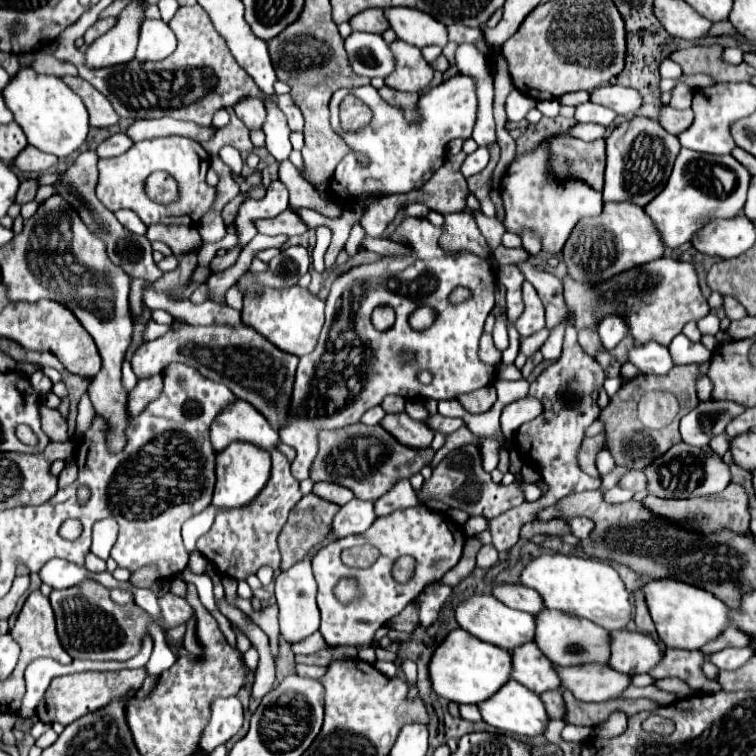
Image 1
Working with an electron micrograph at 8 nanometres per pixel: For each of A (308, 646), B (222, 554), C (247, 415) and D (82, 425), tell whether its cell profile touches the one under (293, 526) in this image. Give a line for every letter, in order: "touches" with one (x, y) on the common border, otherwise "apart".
A: apart
B: touches (281, 531)
C: apart
D: apart

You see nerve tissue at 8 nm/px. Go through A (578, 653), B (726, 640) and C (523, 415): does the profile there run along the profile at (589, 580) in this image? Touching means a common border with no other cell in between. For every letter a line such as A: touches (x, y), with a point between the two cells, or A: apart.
A: touches (579, 616)
B: apart
C: apart

